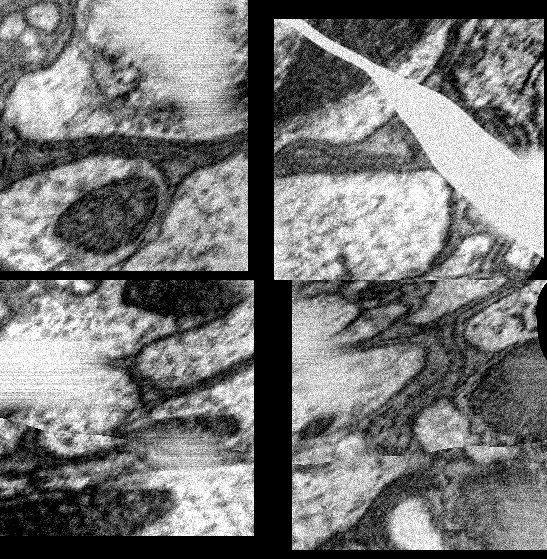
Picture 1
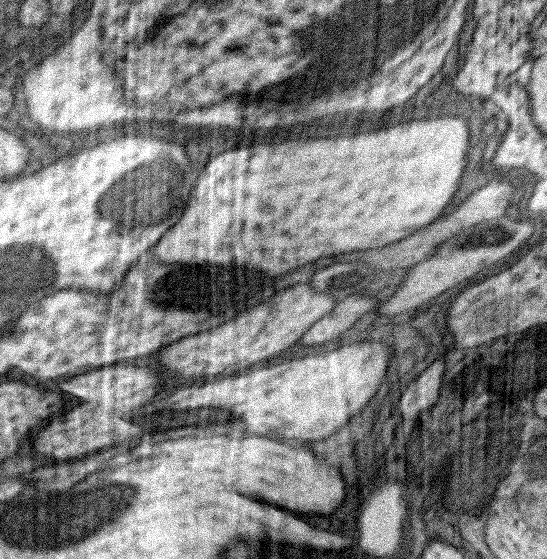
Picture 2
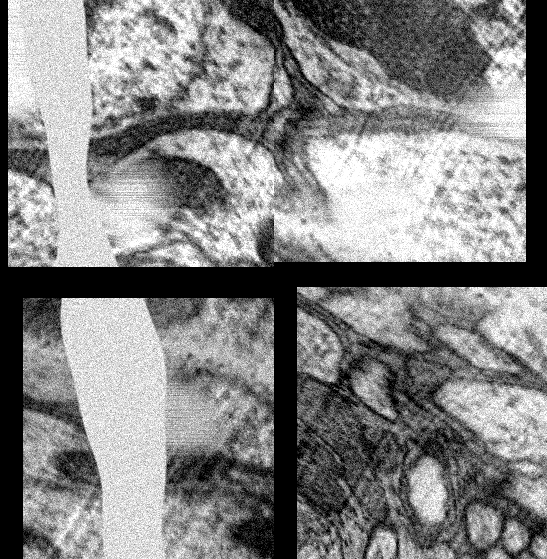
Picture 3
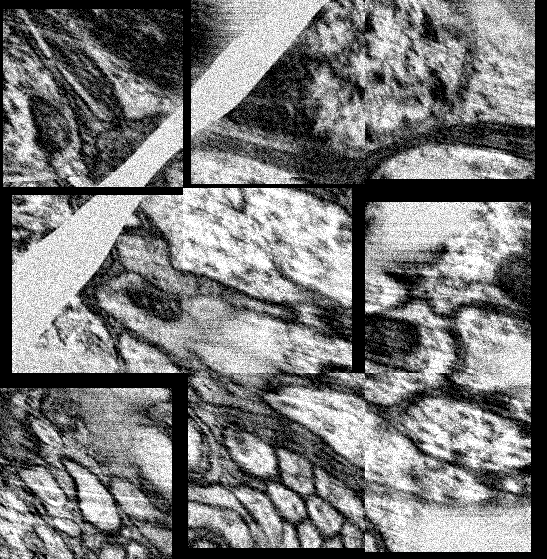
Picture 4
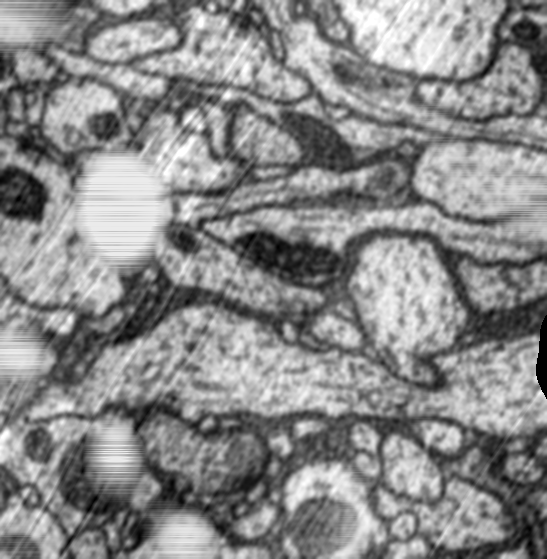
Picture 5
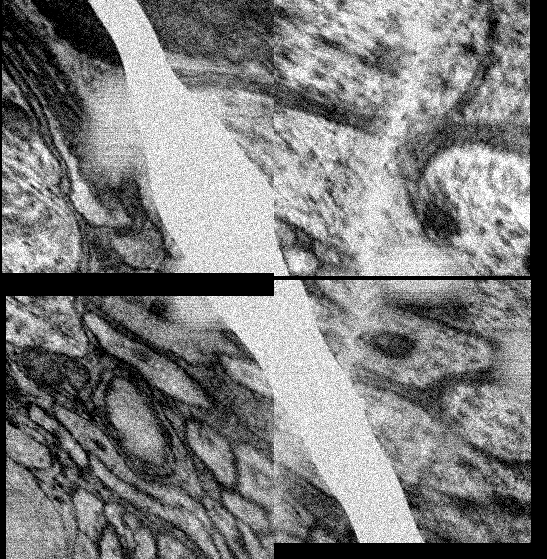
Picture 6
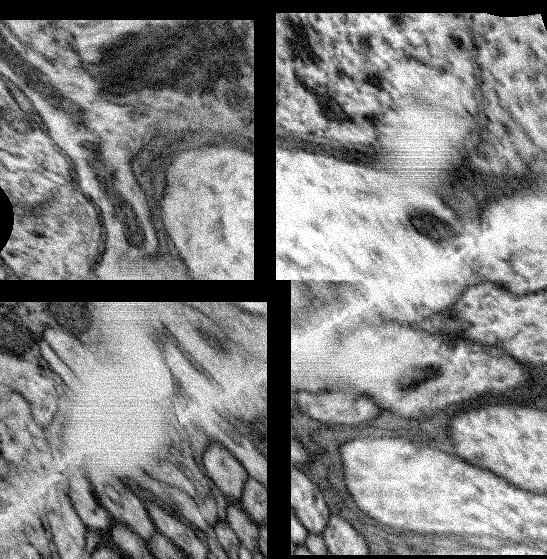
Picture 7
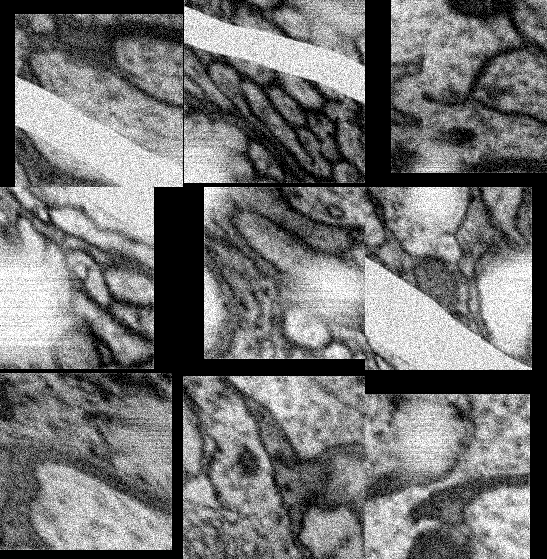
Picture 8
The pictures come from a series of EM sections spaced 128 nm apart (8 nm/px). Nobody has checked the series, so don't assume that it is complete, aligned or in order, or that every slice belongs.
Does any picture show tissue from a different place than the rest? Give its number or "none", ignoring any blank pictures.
5

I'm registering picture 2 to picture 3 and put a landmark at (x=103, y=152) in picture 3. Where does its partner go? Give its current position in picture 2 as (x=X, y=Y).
(x=185, y=140)

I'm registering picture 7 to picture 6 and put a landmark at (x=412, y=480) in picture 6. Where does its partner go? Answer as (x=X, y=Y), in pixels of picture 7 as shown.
(x=380, y=521)

